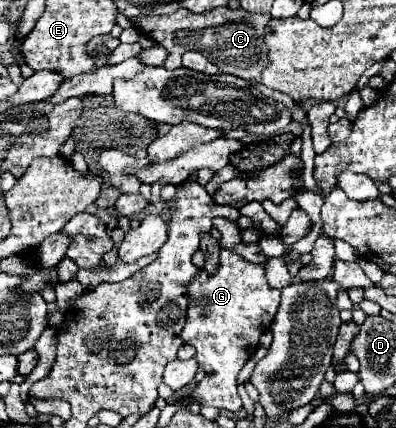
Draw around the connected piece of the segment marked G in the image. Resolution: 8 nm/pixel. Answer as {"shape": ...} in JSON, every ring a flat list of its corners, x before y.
{"shape":[[221,250,217,272,207,274,201,270,189,284,187,294,191,296,191,304,187,308,181,340,197,350,195,360,205,370,205,378,193,388,185,402,239,412,243,402,237,394,237,376,257,350,261,334,271,328,279,308,281,290,267,284,263,266,251,264,231,250]]}

